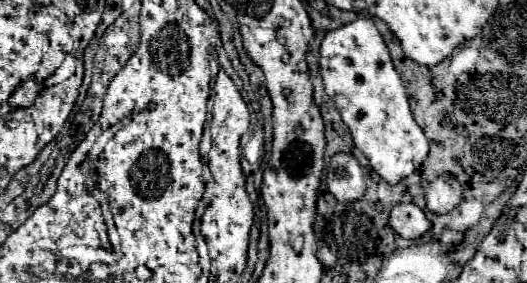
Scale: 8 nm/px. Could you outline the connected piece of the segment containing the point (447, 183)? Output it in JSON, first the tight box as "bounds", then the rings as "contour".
{"bounds":[425,175,461,213],"contour":[[[439,175],[435,181],[425,185],[427,209],[433,213],[449,213],[461,203],[461,185],[451,175]]]}

